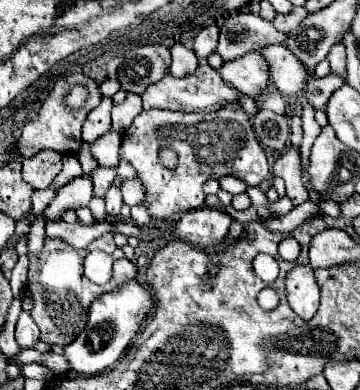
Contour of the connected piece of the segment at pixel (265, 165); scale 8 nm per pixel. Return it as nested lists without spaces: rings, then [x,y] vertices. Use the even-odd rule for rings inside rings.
[[[232,102],[210,114],[186,114],[156,108],[142,110],[134,118],[128,132],[124,132],[120,154],[134,166],[138,178],[146,186],[146,208],[150,218],[168,218],[170,214],[182,214],[204,206],[204,182],[228,174],[228,146],[230,174],[246,180],[248,186],[259,186],[262,180],[270,178],[270,165],[264,148],[256,140],[250,118],[238,102]],[[162,146],[174,146],[178,152],[176,170],[168,170],[158,162],[158,150]]]

